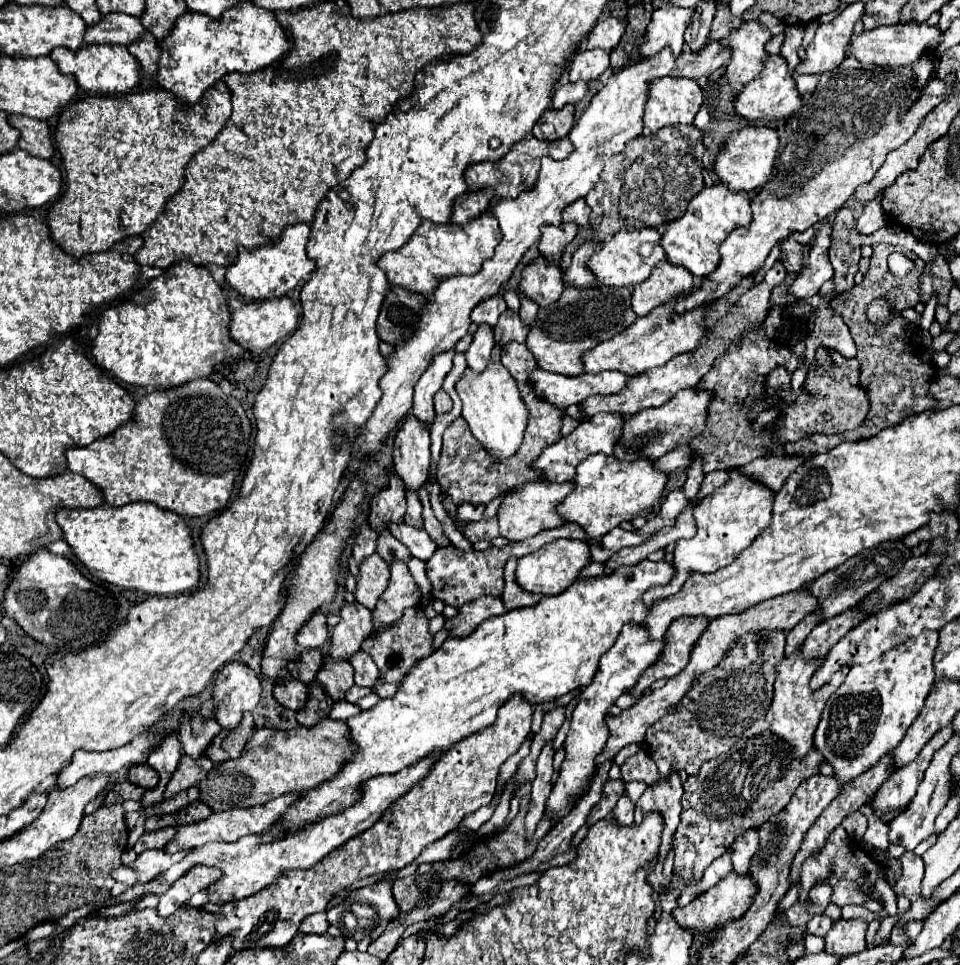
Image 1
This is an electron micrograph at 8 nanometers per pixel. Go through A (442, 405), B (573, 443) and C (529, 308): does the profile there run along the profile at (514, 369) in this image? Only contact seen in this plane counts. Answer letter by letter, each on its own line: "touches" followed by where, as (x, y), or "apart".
A: apart
B: apart
C: apart

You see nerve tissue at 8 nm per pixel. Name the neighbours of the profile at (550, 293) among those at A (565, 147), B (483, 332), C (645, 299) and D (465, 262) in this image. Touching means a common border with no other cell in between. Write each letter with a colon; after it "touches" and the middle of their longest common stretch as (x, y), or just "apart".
A: apart
B: apart
C: apart
D: apart

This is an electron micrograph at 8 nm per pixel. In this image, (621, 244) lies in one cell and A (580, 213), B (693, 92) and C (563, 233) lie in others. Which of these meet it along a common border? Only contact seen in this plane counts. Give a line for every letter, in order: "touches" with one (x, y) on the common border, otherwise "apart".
A: apart
B: apart
C: apart

